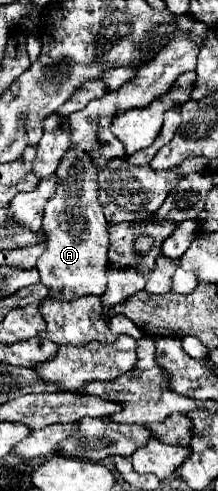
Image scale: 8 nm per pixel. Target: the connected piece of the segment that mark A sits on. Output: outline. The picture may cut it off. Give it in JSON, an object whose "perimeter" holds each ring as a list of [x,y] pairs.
{"perimeter":[[[187,38],[173,40],[167,44],[155,58],[145,62],[137,74],[127,80],[119,90],[105,94],[99,100],[89,102],[83,110],[71,114],[67,118],[71,148],[61,158],[55,178],[57,188],[55,194],[45,204],[43,214],[43,232],[47,236],[47,250],[37,262],[37,270],[41,274],[41,282],[51,290],[49,296],[59,300],[73,300],[77,296],[103,294],[105,266],[107,266],[107,246],[109,246],[109,230],[107,220],[103,218],[103,210],[97,200],[97,166],[91,158],[91,152],[99,150],[99,120],[113,118],[119,112],[133,108],[147,108],[155,98],[167,94],[177,80],[187,70],[195,70],[199,48]]]}

